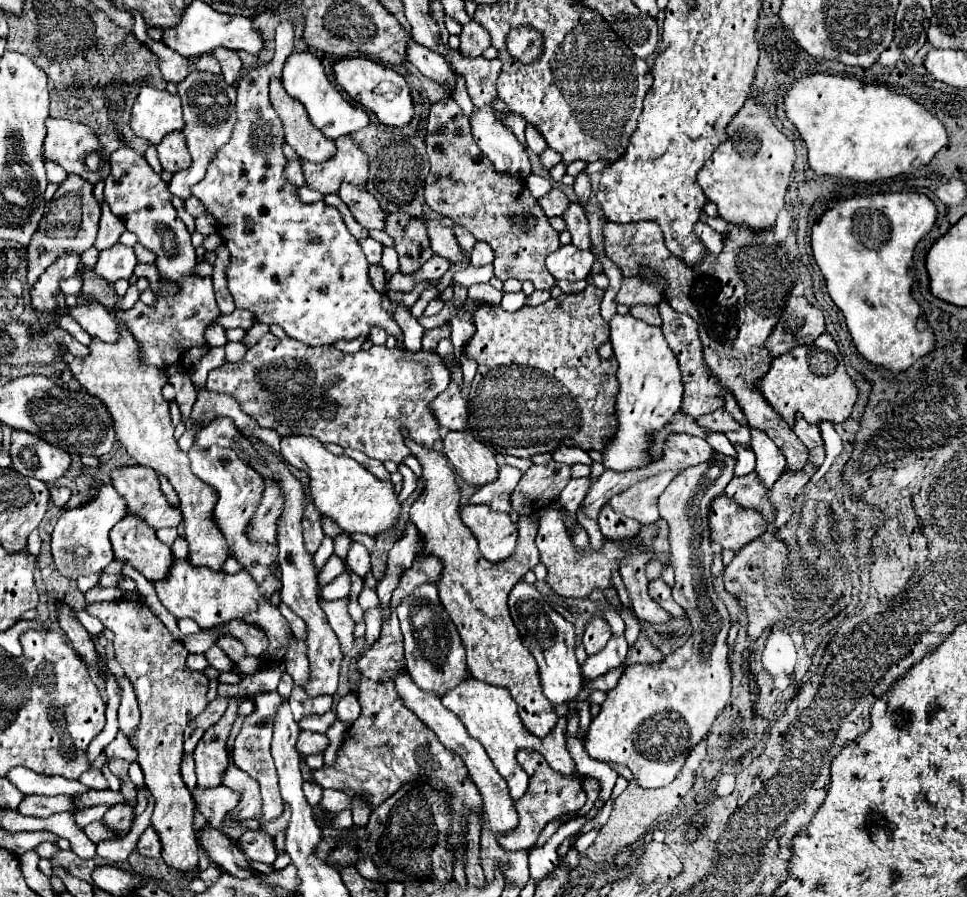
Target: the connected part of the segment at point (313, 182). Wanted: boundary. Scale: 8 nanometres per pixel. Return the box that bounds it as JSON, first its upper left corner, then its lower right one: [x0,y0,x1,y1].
[303,137,369,195]

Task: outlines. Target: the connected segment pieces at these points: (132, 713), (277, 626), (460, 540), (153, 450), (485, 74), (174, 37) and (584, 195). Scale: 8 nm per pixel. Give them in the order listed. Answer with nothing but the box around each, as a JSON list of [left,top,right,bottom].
[[117,677,139,737],[243,601,291,659],[409,443,557,737],[65,327,231,571],[445,49,501,109],[161,1,263,57],[575,173,591,207]]

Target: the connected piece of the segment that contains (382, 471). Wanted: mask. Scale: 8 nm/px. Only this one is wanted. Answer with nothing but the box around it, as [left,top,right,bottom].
[343,449,389,481]

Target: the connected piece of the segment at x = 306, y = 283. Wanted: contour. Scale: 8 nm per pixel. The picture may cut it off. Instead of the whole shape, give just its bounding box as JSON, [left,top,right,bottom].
[191,21,401,345]

